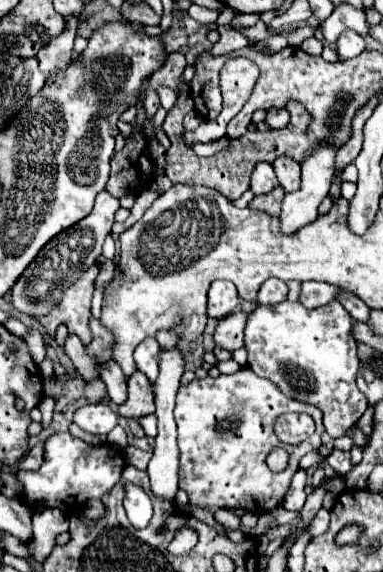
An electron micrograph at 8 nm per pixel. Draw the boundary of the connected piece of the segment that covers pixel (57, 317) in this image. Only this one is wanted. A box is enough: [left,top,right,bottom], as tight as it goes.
[34,265,100,345]

